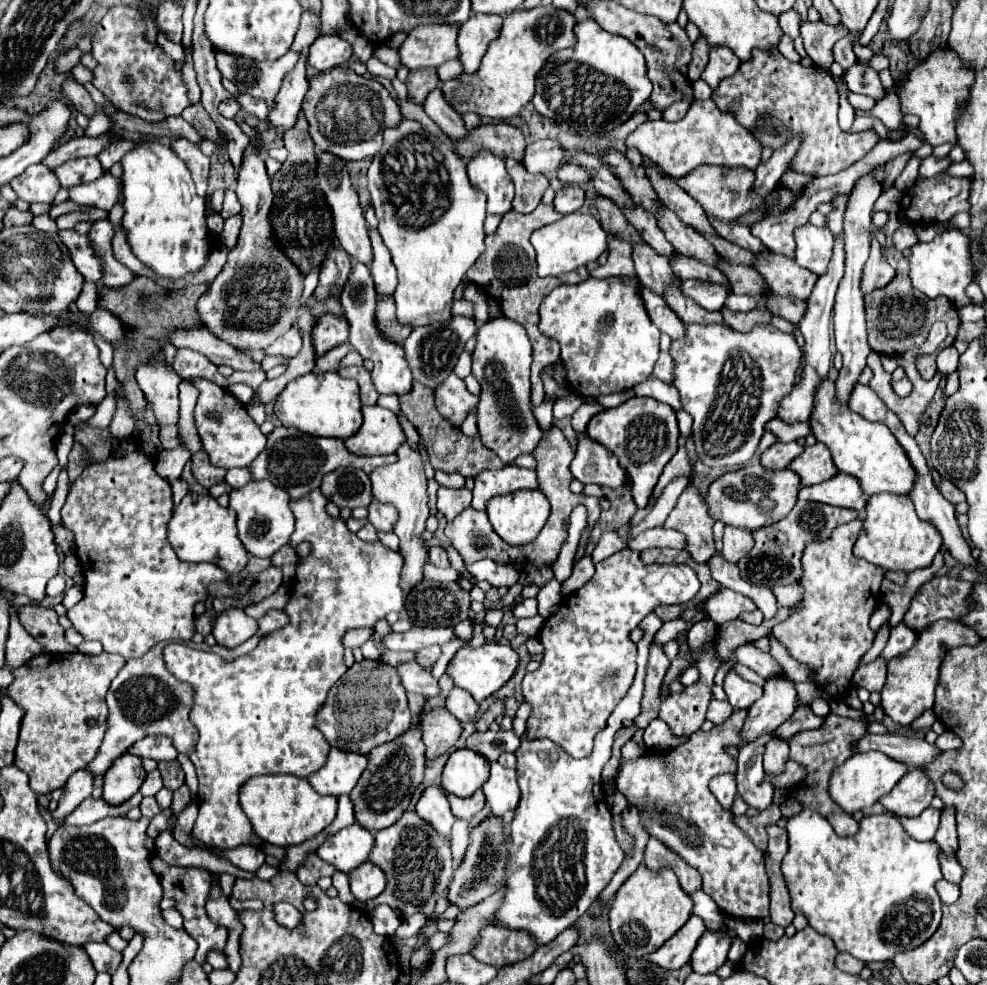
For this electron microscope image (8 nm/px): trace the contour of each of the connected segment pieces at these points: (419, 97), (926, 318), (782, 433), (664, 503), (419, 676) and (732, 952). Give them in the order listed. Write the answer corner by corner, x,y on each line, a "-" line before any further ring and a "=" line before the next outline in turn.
425,67
425,69
415,69
409,71
407,77
407,87
409,87
409,95
413,97
413,103
425,103
427,95
437,89
441,83
439,75
437,75
437,67
=
895,279
891,285
865,295
865,313
867,313
867,331
869,331
871,349
889,357
895,357
905,353
907,349
919,347
927,339
927,333
935,321
945,321
949,329
949,335
943,341
943,347
949,347
953,343
959,327
955,305
947,297
929,299
921,291
915,291
909,279
=
775,417
771,419
771,423
767,423
765,427
767,431
775,433
779,437
779,441
789,443
789,441
797,441
799,437
807,437
811,433
811,423
783,423
783,419
=
679,476
666,486
662,496
657,500
657,503
649,515
630,531
633,538
643,531
664,525
667,517
674,508
678,497
688,482
689,479
687,477
=
409,661
397,667
399,677
401,677
401,685
407,689
407,693
419,693
427,699
437,697
441,693
441,687
437,683
437,679
425,671
423,667
419,667
417,661
=
735,936
732,940
732,945
729,949
727,959
737,963
741,960
747,949
747,944

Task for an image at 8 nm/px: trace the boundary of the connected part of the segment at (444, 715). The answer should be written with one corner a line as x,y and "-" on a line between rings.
423,707
419,731
427,747
425,751
427,761
435,761
441,755
449,753
449,749
457,743
457,739
463,733
463,723
459,723
459,719
449,715
445,707
435,707
431,711

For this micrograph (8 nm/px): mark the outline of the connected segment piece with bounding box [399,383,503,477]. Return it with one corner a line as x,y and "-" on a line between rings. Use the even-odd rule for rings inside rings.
415,383
415,391
411,391
411,395
403,395
403,399
399,399
399,401
401,401
403,415
409,419
409,423
421,435
425,449
427,449
427,455
429,455
429,461
431,461
435,471
461,473
463,477
477,477
481,471
503,467
499,457
491,449
483,447
479,437
465,437
461,433
461,429
455,429
447,421
443,421
443,417
435,409
433,391
427,391
425,387
419,387

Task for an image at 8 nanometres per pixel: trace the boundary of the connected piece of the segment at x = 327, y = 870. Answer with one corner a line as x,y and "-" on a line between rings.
309,853
307,859
305,859
303,863
299,863
295,875
297,875
297,879
299,879
303,885
313,885
313,883
317,883
319,877
323,877
323,875
331,877
333,871
335,871
335,867
331,867
331,863
319,859
319,855
315,855
315,853

